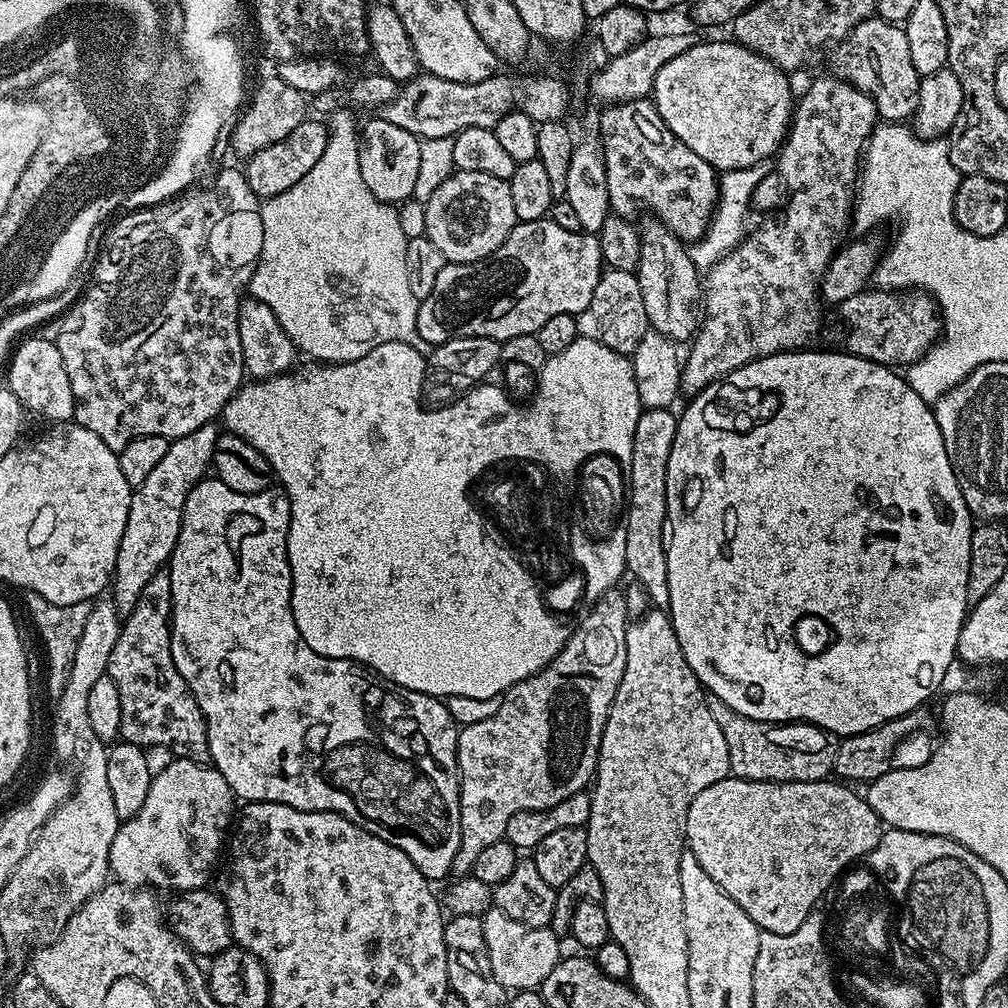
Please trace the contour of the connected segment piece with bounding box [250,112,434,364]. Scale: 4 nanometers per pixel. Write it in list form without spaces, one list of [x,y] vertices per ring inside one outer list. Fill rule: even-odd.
[[[336,112],[330,119],[330,131],[328,133],[328,145],[314,165],[314,170],[302,178],[302,182],[294,182],[290,190],[286,190],[277,196],[269,196],[259,205],[260,217],[262,218],[262,250],[260,251],[260,261],[256,264],[256,269],[252,272],[252,283],[250,292],[255,299],[260,300],[278,318],[282,330],[290,334],[294,346],[301,353],[304,352],[316,362],[325,364],[348,364],[351,360],[362,358],[362,354],[370,354],[374,346],[382,346],[382,342],[406,342],[418,350],[418,354],[424,357],[431,357],[433,345],[418,334],[418,306],[420,301],[414,298],[414,293],[410,290],[410,285],[406,279],[406,246],[409,239],[402,232],[402,225],[399,222],[398,211],[393,205],[382,204],[362,182],[362,170],[360,169],[360,137],[358,135],[358,124],[355,124],[344,112]]]

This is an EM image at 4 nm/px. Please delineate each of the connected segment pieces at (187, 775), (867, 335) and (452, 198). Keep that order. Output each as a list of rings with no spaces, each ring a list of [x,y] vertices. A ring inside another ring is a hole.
[[[176,758],[166,770],[153,777],[142,808],[134,818],[123,821],[118,834],[114,836],[108,859],[113,877],[129,886],[173,886],[182,894],[190,889],[205,887],[209,883],[208,878],[218,854],[220,852],[221,855],[223,851],[232,822],[230,814],[234,803],[236,798],[230,790],[229,783],[214,766]]]
[[[865,290],[838,306],[844,323],[844,344],[851,355],[895,369],[920,360],[942,335],[942,316],[936,301],[920,290]]]
[[[456,170],[436,188],[425,208],[425,235],[447,263],[484,260],[506,240],[518,222],[507,180],[478,171]]]

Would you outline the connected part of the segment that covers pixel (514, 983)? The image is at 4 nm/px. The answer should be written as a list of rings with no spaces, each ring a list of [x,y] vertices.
[[[495,906],[484,913],[481,926],[482,934],[485,935],[490,970],[501,986],[513,993],[539,989],[546,974],[550,974],[550,970],[554,970],[556,963],[562,959],[561,937],[553,932],[551,927],[522,926],[522,922],[510,918],[510,914],[502,914],[502,910]]]

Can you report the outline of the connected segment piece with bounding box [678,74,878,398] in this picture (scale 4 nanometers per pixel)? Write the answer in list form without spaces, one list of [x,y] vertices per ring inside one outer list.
[[[827,74],[828,76],[820,76],[817,78],[816,81],[813,82],[812,85],[809,86],[808,89],[805,90],[804,93],[799,93],[798,96],[798,103],[795,105],[794,108],[794,115],[792,117],[792,123],[788,129],[787,137],[778,153],[775,157],[774,163],[776,163],[776,180],[778,183],[781,184],[782,187],[785,188],[786,191],[789,192],[788,201],[784,204],[784,209],[780,212],[780,220],[764,220],[761,222],[760,225],[757,226],[756,229],[753,227],[751,231],[745,235],[744,239],[740,241],[739,244],[736,245],[736,249],[733,252],[727,252],[725,256],[723,256],[720,261],[717,262],[711,269],[707,271],[706,274],[706,281],[703,283],[702,286],[702,319],[699,321],[698,327],[696,329],[695,336],[692,337],[690,341],[690,347],[692,349],[688,352],[688,357],[683,357],[682,360],[682,367],[679,369],[678,372],[678,379],[680,381],[680,391],[683,393],[685,397],[691,398],[696,396],[703,388],[706,386],[710,386],[716,380],[720,380],[723,376],[728,372],[733,372],[734,370],[738,370],[742,366],[746,366],[750,362],[754,362],[760,356],[773,356],[775,352],[790,352],[793,350],[804,350],[809,347],[808,344],[811,342],[812,339],[815,338],[816,335],[820,332],[820,308],[822,309],[822,297],[820,294],[820,278],[823,276],[824,271],[826,270],[828,263],[832,261],[832,257],[836,255],[838,249],[845,243],[846,237],[844,235],[847,234],[848,228],[850,232],[850,225],[853,223],[854,220],[854,189],[857,187],[858,181],[860,179],[860,169],[862,167],[862,153],[865,148],[868,146],[868,139],[872,136],[872,130],[876,127],[878,123],[878,117],[876,115],[876,101],[870,99],[865,92],[862,90],[858,90],[853,86],[853,84],[848,83],[846,80],[841,80],[839,76],[835,74]]]

